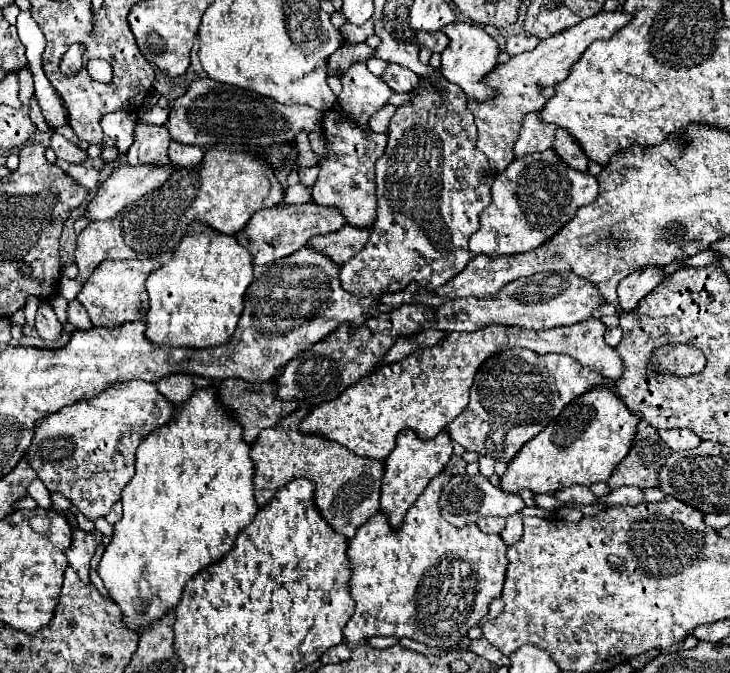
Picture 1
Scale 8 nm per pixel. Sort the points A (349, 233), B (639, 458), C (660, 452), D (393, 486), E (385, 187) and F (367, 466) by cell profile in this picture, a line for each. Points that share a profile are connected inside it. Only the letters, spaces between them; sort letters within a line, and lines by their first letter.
A
B C
D
E
F

